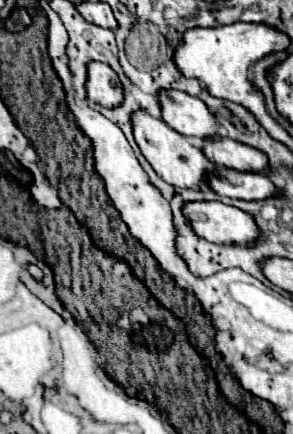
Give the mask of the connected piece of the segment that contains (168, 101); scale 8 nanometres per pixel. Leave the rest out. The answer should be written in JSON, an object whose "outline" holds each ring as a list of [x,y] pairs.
{"outline":[[[162,90],[160,104],[164,122],[176,132],[202,140],[218,136],[218,120],[200,98],[180,90]]]}

